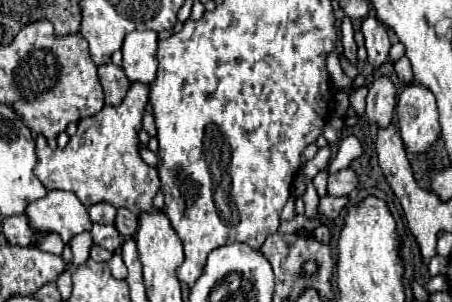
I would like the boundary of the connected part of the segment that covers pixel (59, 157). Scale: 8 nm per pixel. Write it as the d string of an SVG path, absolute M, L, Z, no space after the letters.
M132 84L124 102L120 106L104 106L98 114L84 118L78 122L78 132L70 138L66 148L56 148L52 150L46 144L44 136L36 136L36 176L38 180L48 188L48 190L68 190L74 192L78 196L78 200L90 208L92 204L98 202L108 202L114 208L122 208L126 206L130 212L144 212L144 210L152 210L152 200L154 194L160 190L160 178L158 178L158 188L156 188L156 168L144 164L144 160L138 154L138 132L142 128L142 114L144 114L144 106L148 102L148 86L144 84Z

